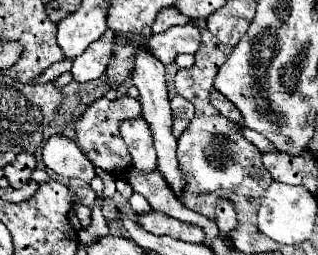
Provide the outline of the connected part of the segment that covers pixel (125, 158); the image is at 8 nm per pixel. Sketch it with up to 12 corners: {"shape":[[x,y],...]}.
{"shape":[[100,97],[74,123],[78,147],[108,173],[130,167],[122,119],[140,115],[132,97]]}

